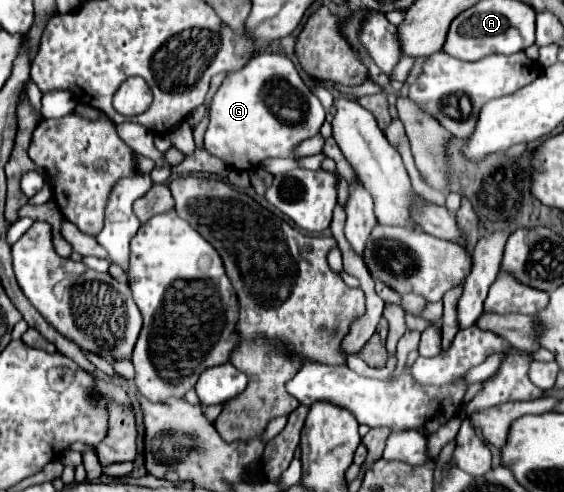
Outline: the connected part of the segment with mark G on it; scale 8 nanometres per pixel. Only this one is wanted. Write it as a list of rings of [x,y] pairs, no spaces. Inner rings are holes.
[[[260,52],[252,56],[242,70],[230,72],[222,82],[222,86],[218,88],[210,106],[210,122],[204,134],[204,146],[210,154],[218,156],[230,168],[252,170],[268,158],[298,158],[294,148],[306,138],[316,136],[324,120],[326,120],[326,110],[322,102],[302,82],[294,64],[282,54]]]

